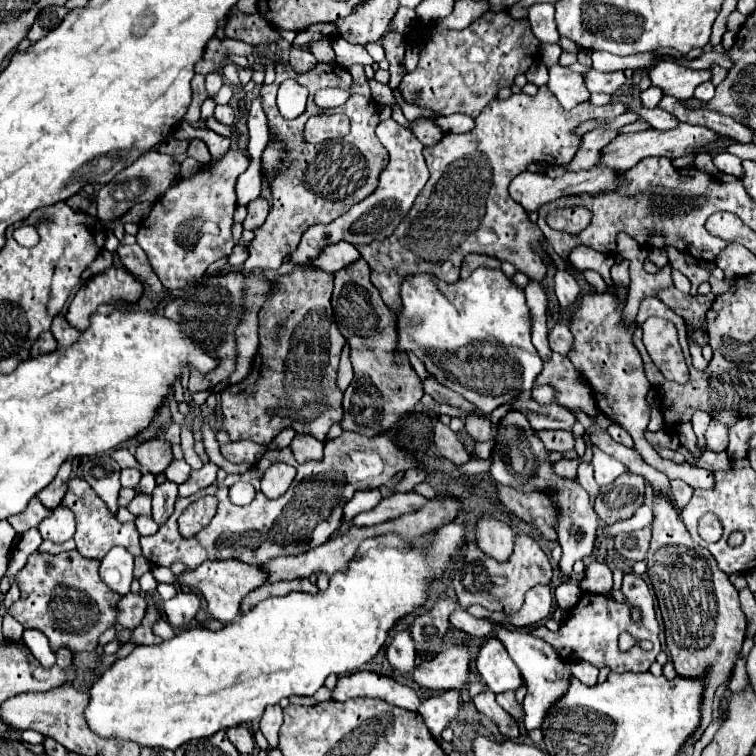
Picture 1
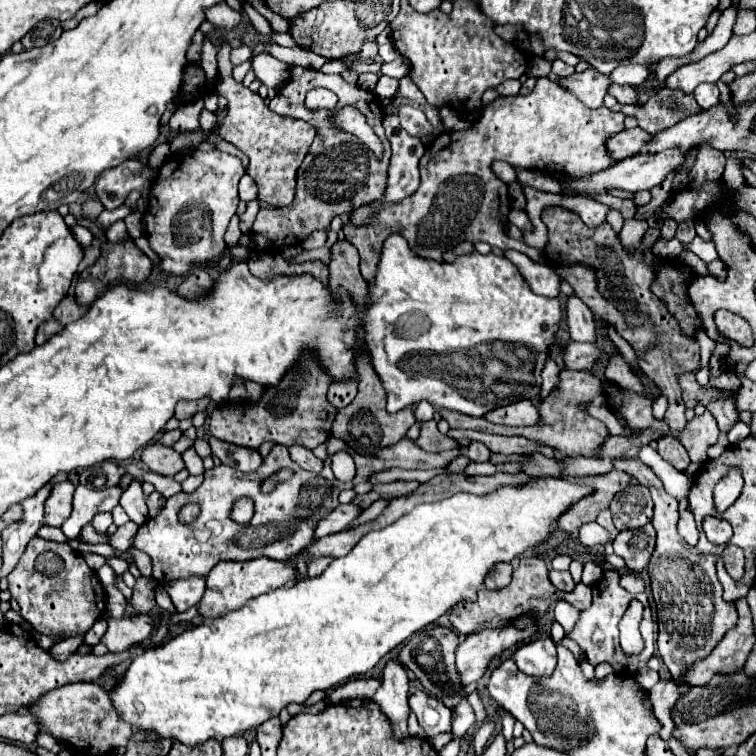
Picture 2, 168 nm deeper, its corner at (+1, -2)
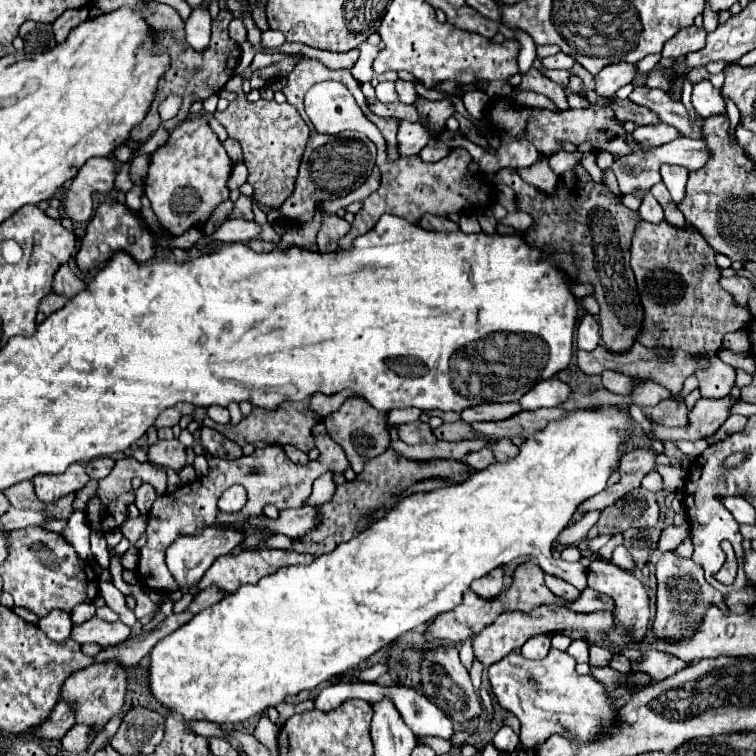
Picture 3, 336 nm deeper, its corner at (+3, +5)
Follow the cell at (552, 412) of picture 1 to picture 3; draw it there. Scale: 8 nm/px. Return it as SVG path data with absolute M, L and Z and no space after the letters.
M484 403L478 407L468 407L466 411L462 411L462 421L472 423L472 421L502 421L502 419L510 419L512 415L516 415L518 411L522 411L522 407L518 407L518 403Z

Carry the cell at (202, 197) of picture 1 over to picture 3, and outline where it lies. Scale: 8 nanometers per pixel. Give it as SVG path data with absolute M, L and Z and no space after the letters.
M190 117L176 127L170 133L170 139L150 155L150 169L144 187L162 229L174 237L184 235L194 227L204 229L214 209L230 199L228 179L232 167L232 159L204 117Z

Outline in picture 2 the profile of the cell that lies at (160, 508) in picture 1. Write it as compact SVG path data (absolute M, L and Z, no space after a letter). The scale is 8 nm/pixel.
M152 492L152 494L146 498L148 516L154 516L154 514L158 514L158 512L164 508L164 502L166 502L166 498L164 498L160 492Z

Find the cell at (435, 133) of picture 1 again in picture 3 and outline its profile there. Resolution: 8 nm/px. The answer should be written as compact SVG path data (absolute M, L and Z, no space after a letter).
M378 83L376 85L376 99L382 103L398 103L398 93L394 89L394 83Z

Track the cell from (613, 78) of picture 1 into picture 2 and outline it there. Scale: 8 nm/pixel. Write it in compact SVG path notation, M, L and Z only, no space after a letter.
M612 84L612 86L608 88L608 92L610 92L620 104L638 104L638 94L636 94L636 90L634 90L632 86L628 86L628 84L624 84L624 86Z

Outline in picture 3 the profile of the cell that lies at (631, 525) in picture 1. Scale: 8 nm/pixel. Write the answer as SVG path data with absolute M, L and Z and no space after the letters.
M590 511L582 515L582 519L578 519L576 523L568 525L560 535L558 535L558 543L560 545L578 545L586 533L592 529L594 524L598 521L600 513L598 511Z

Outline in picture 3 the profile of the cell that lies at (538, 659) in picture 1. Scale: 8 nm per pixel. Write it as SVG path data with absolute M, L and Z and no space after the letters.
M548 635L530 637L530 639L522 645L522 649L520 649L520 653L522 653L526 659L534 659L534 661L544 659L544 657L548 655L548 651L550 651L550 637L548 637Z

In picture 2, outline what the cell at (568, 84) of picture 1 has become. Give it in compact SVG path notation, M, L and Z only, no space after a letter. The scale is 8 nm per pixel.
M590 68L582 74L572 74L570 78L562 78L560 82L564 90L576 94L590 108L600 108L604 104L604 96L608 94L608 86L612 84L610 76Z

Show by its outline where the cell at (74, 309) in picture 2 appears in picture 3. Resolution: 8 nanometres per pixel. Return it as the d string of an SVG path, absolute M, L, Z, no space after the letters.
M62 265L54 277L54 293L72 299L74 295L78 295L80 291L86 289L86 283L82 279L78 279L68 265Z

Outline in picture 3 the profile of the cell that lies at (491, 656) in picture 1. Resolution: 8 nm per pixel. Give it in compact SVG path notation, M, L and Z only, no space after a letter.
M550 649L542 661L530 661L520 653L510 653L488 667L488 679L500 707L520 719L520 741L526 749L536 749L550 735L558 733L568 737L576 751L592 743L592 739L606 737L610 727L618 727L618 707L606 693L606 687L592 675L578 675L576 661L564 651Z

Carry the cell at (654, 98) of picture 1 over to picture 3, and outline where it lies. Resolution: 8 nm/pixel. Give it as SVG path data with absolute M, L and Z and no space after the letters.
M693 25L686 31L680 31L678 35L674 35L674 39L670 39L670 43L666 43L666 47L662 49L662 57L670 57L670 59L680 59L686 53L698 51L706 45L706 31L704 28Z

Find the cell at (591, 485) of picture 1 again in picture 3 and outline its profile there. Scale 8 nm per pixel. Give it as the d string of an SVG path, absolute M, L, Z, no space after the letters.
M618 545L616 549L614 549L614 553L612 553L612 559L610 561L614 561L618 567L622 567L622 569L628 569L628 571L636 571L636 567L634 567L634 561L632 561L632 557L630 557L630 553L628 553L628 549L624 547L624 545Z

